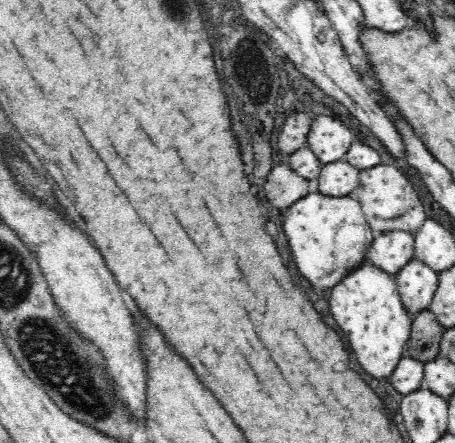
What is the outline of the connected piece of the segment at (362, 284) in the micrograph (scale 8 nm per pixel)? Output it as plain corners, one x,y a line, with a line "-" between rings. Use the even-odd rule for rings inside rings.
366,261
333,287
329,309
359,365
373,379
389,380
397,363
406,355
414,319
400,300
396,280

